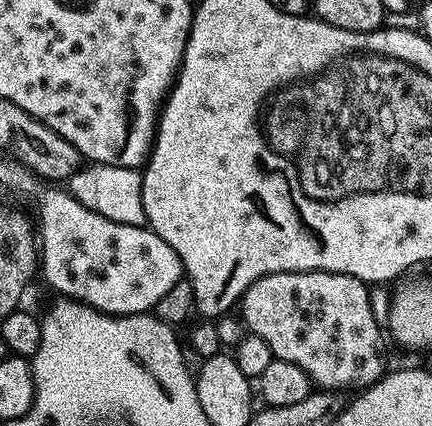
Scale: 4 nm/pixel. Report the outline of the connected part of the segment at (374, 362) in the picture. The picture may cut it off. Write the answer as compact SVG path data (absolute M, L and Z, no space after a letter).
M290 270L262 275L240 294L239 310L243 325L251 333L266 340L266 344L272 349L273 358L281 358L294 364L309 383L321 391L359 392L380 381L386 373L384 338L380 335L382 323L372 310L369 287L359 278L349 274L332 274L328 270Z

